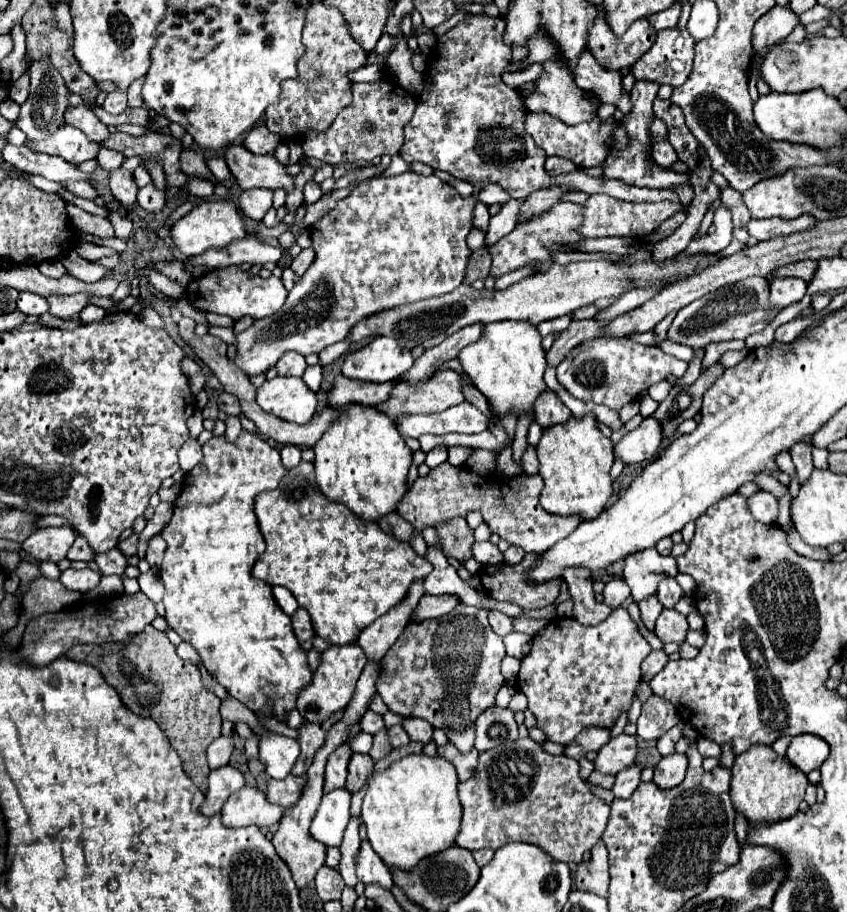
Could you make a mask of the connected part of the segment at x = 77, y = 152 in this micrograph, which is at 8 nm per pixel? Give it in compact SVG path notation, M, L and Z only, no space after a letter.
M61 125L61 129L55 129L45 141L33 141L27 139L25 147L39 151L39 153L49 153L49 155L59 155L65 161L71 161L75 165L95 159L99 153L99 143L93 143L81 133L79 129L73 129L71 125Z

